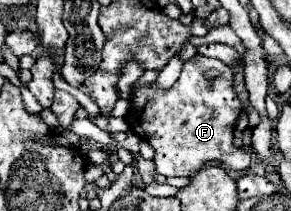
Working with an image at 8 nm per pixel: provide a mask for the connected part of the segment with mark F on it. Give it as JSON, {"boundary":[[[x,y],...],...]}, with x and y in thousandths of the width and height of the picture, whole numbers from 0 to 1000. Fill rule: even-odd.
{"boundary":[[[667,261],[653,289],[632,299],[625,355],[619,374],[598,393],[591,422],[557,431],[536,403],[474,403],[460,412],[454,441],[454,517],[440,536],[440,564],[454,583],[454,621],[502,678],[515,678],[536,716],[529,773],[536,773],[536,810],[564,839],[660,839],[708,763],[749,763],[784,801],[804,810],[845,810],[859,791],[859,735],[838,706],[804,697],[797,649],[804,649],[804,602],[811,573],[832,536],[825,507],[825,469],[811,460],[804,422],[797,422],[797,327],[784,308],[770,308],[749,280],[722,280],[701,261]],[[715,327],[749,327],[756,355],[749,374],[735,374],[735,393],[722,393],[708,374],[708,336]]]}

